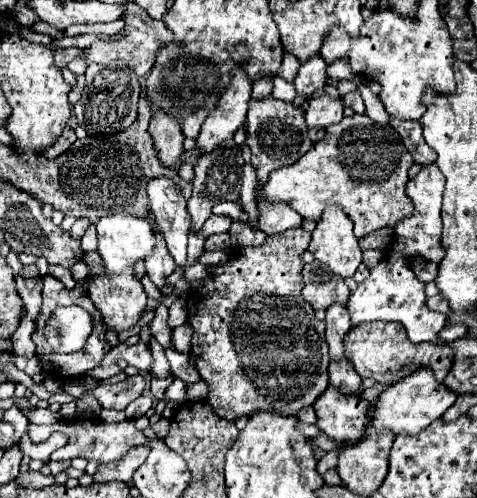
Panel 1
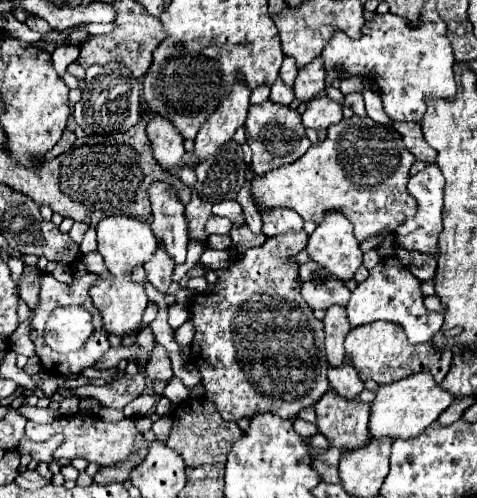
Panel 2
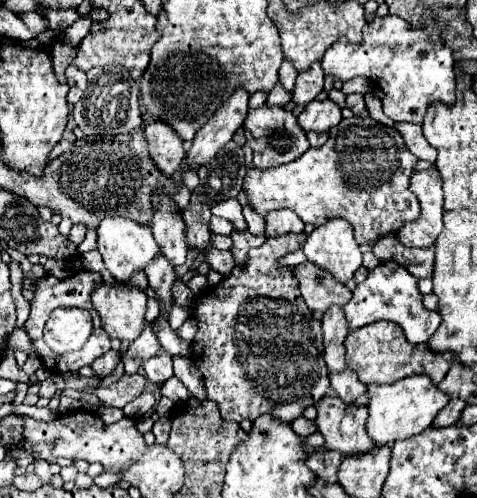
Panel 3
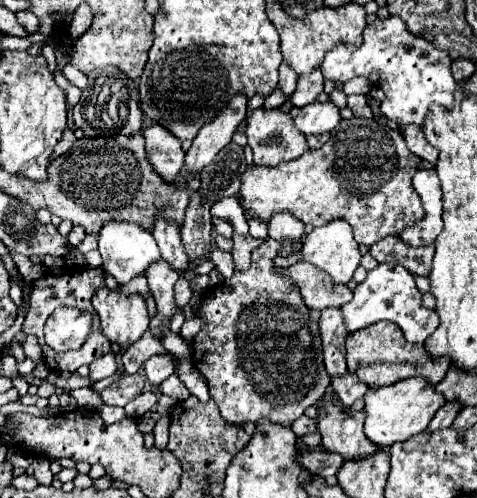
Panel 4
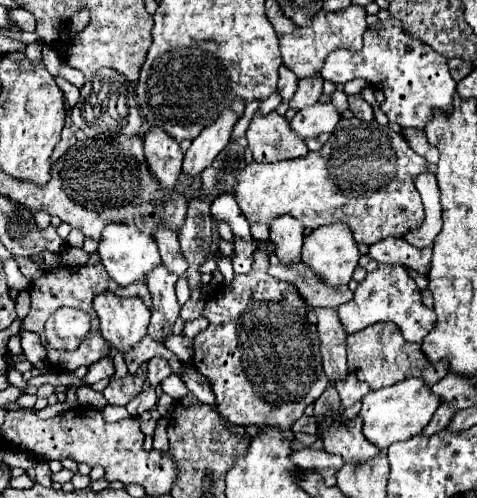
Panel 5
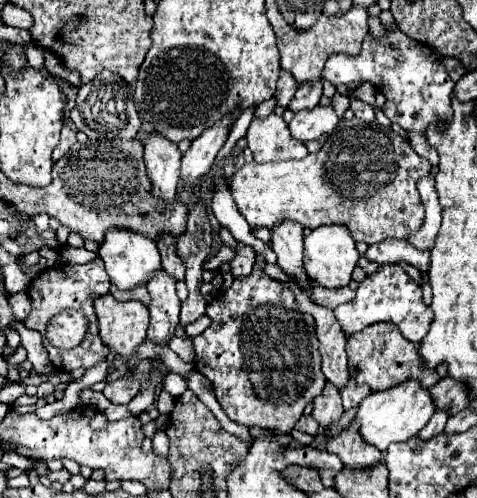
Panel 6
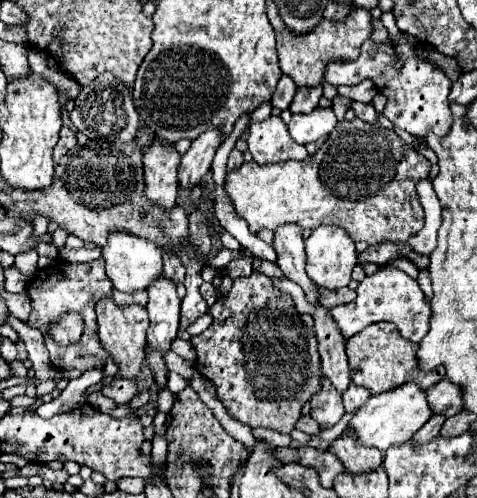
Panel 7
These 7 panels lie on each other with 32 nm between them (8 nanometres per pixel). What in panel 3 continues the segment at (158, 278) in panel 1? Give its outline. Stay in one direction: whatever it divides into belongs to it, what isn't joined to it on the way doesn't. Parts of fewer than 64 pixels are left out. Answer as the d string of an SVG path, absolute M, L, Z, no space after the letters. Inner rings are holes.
M158 256L152 264L148 264L148 268L144 268L144 272L148 276L150 288L156 292L160 312L170 314L170 310L174 306L172 284L176 282L176 272L174 272L172 264L168 264L168 260L164 260L164 256Z

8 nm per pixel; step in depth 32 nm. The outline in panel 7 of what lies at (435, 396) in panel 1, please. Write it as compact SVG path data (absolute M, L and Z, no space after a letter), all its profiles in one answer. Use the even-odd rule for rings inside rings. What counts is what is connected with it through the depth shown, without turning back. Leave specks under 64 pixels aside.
M402 384L400 388L394 388L392 392L370 396L364 408L360 408L354 414L354 418L350 420L342 436L352 434L356 436L356 442L360 446L374 446L380 452L386 452L394 444L408 442L414 436L414 432L418 432L430 420L430 416L432 412L426 404L426 394L420 388L416 388L416 384Z

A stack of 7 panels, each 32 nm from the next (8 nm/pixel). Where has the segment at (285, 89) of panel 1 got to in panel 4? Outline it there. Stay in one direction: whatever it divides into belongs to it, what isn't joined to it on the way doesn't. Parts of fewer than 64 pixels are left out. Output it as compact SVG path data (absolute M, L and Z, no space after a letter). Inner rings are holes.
M276 88L276 90L264 100L264 106L262 106L262 108L264 108L264 110L274 110L274 108L278 108L284 100L286 100L284 94L280 92L280 88Z

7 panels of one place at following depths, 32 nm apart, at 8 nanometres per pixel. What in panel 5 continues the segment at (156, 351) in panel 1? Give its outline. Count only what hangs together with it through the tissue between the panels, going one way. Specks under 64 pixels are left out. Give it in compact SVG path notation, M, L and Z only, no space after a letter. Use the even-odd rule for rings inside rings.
M152 358L150 362L148 362L148 382L152 384L152 386L158 386L166 376L170 376L172 374L172 370L170 370L170 366L166 364L166 360L164 358Z

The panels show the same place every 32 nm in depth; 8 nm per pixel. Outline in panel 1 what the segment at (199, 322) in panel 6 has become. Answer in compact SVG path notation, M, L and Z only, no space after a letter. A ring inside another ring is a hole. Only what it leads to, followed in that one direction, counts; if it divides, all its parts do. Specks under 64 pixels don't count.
M186 322L186 324L182 324L180 328L176 328L176 330L172 332L172 342L174 342L176 350L184 352L184 350L188 350L188 348L190 348L192 332L194 332L194 330L190 328L190 324L188 324L188 322Z

